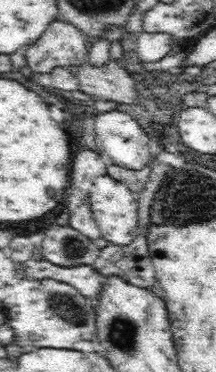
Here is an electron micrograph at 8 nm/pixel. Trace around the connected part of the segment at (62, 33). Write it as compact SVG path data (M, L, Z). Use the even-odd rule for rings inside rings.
M67 19L49 21L37 41L25 45L23 55L34 72L48 72L55 65L80 64L87 60L86 35Z

